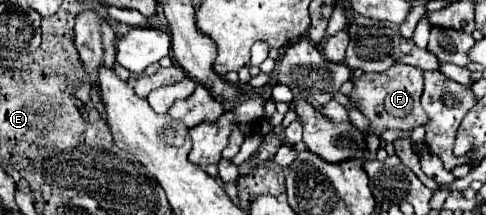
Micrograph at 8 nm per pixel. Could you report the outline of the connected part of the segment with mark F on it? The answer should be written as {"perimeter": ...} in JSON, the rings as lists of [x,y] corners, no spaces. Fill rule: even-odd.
{"perimeter":[[[396,63],[384,73],[364,73],[360,79],[354,81],[354,89],[348,97],[370,119],[372,133],[380,135],[384,129],[410,131],[426,123],[426,113],[420,107],[422,85],[424,85],[422,69]]]}

